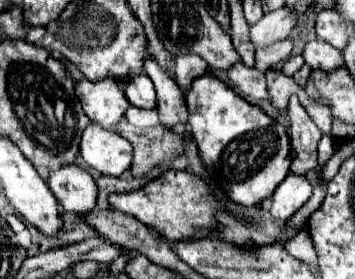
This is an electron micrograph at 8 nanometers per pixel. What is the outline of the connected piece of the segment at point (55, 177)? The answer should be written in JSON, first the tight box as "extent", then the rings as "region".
{"extent":[47,165,97,215],"region":[[[65,165],[57,171],[49,171],[47,185],[57,203],[69,213],[81,215],[95,207],[97,185],[93,177],[79,165]]]}

